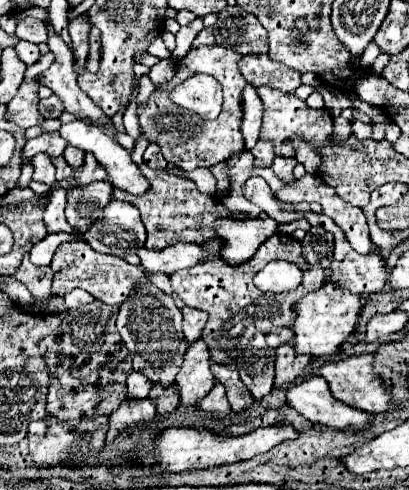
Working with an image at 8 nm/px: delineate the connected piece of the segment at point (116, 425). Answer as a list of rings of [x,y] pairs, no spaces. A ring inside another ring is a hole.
[[[126,398],[118,410],[114,410],[108,418],[110,418],[110,428],[106,434],[106,442],[110,444],[120,430],[128,428],[130,424],[138,424],[138,422],[150,422],[156,416],[156,406],[150,398],[144,400],[136,400],[136,398]]]

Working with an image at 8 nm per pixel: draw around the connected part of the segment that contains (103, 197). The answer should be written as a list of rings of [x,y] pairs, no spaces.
[[[92,182],[88,186],[70,186],[66,220],[76,230],[86,230],[92,222],[100,220],[104,206],[112,200],[110,182]]]

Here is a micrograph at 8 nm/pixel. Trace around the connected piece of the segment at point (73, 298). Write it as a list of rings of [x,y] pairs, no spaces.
[[[76,288],[74,292],[68,292],[66,296],[64,296],[64,306],[66,308],[78,308],[78,306],[82,306],[82,304],[86,304],[86,302],[92,302],[94,298],[90,296],[90,294],[86,294],[84,290]]]

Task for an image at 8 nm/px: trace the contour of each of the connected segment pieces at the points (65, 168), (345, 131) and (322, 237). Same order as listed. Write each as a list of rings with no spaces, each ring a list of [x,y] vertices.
[[[58,156],[58,158],[52,158],[52,164],[56,166],[56,178],[58,180],[64,180],[64,178],[70,178],[74,174],[74,170],[66,164],[64,156]]]
[[[336,116],[334,118],[334,140],[338,140],[338,142],[346,142],[348,140],[348,136],[352,134],[352,130],[350,130],[350,122],[346,120],[346,118],[342,118],[342,116]]]
[[[310,228],[302,240],[302,254],[308,264],[328,268],[334,254],[334,236],[322,228]]]

